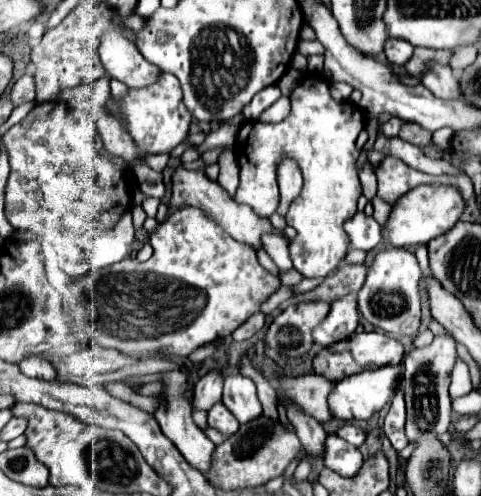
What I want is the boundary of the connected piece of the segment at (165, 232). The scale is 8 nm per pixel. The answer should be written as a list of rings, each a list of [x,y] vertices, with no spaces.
[[[179,208],[173,214],[169,214],[165,218],[165,222],[161,222],[157,226],[155,232],[151,232],[151,246],[153,246],[153,256],[147,262],[137,262],[137,260],[121,260],[117,264],[111,264],[103,270],[99,270],[99,278],[93,282],[89,280],[89,284],[85,286],[85,296],[89,300],[89,304],[95,308],[95,324],[97,324],[97,336],[93,336],[89,340],[89,344],[99,344],[105,348],[117,348],[125,354],[135,354],[135,356],[147,356],[153,352],[163,352],[163,354],[179,354],[179,356],[187,356],[189,352],[193,352],[195,348],[209,344],[217,338],[225,338],[227,334],[231,334],[235,328],[239,328],[251,314],[259,312],[261,304],[281,286],[281,280],[275,278],[273,274],[269,274],[259,262],[257,262],[257,254],[253,248],[249,248],[247,244],[237,244],[235,240],[231,240],[229,236],[225,236],[225,232],[221,232],[221,228],[217,228],[217,224],[213,224],[213,220],[209,220],[199,208]]]

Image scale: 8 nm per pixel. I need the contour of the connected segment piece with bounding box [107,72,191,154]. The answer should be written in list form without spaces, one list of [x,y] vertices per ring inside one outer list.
[[[161,72],[161,78],[157,84],[151,84],[149,88],[129,90],[129,94],[117,104],[109,100],[109,110],[117,116],[119,110],[127,118],[127,126],[131,132],[131,138],[137,142],[137,146],[149,154],[161,154],[171,152],[177,144],[181,144],[189,134],[191,116],[183,104],[183,92],[179,86],[179,80],[173,74]]]

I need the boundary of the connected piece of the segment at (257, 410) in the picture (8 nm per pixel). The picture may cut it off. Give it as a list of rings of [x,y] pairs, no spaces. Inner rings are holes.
[[[225,374],[223,404],[233,412],[239,424],[251,422],[263,414],[255,382],[243,374]]]

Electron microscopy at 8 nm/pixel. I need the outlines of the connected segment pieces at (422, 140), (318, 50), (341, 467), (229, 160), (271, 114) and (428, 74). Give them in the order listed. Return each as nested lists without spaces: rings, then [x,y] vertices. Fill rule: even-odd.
[[[407,122],[401,128],[401,138],[411,142],[411,144],[429,144],[431,142],[431,132],[413,124],[413,122]]]
[[[299,40],[299,52],[303,56],[313,56],[313,54],[323,54],[323,46],[315,42],[305,42],[305,40]]]
[[[329,434],[325,446],[327,446],[327,450],[325,450],[323,462],[327,468],[331,468],[333,472],[337,472],[341,476],[355,476],[357,474],[357,470],[363,464],[363,456],[357,446],[345,442],[337,434]]]
[[[227,146],[221,154],[219,154],[219,168],[221,168],[221,174],[219,174],[219,184],[229,192],[229,194],[235,194],[237,190],[237,184],[239,184],[239,168],[237,168],[237,162],[235,162],[235,154],[233,154],[233,148]]]
[[[281,96],[269,110],[259,116],[259,122],[281,122],[289,114],[289,98]]]
[[[429,64],[423,74],[425,74],[423,86],[429,88],[437,98],[441,100],[461,100],[463,98],[459,80],[455,78],[449,66]]]

